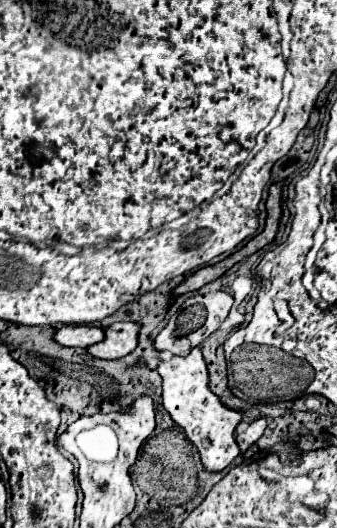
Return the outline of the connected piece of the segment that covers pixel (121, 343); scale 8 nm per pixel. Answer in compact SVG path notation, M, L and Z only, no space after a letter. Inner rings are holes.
M116 322L106 328L106 338L100 344L88 348L88 352L96 358L114 360L130 354L138 346L138 334L142 324L136 322Z

